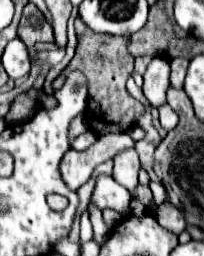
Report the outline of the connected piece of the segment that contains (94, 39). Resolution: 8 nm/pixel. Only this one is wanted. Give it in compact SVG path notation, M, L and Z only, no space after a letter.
M80 16L76 18L76 34L78 34L78 50L76 50L76 56L72 58L72 62L68 64L68 68L54 80L54 84L52 84L54 90L58 90L58 88L64 84L66 74L69 74L72 70L84 72L84 76L88 78L88 94L90 94L90 102L92 102L92 106L90 106L90 116L92 116L92 118L96 116L98 120L102 120L102 122L106 122L106 124L112 126L112 128L94 128L94 126L90 126L90 128L96 130L98 134L106 134L106 132L126 132L126 130L128 130L132 124L136 124L138 118L144 114L144 106L142 106L138 100L134 100L134 98L128 94L128 90L126 90L126 80L128 80L128 76L132 74L132 68L134 68L134 56L128 52L128 36L118 38L118 36L108 36L108 34L96 34L96 32L88 30L88 26L84 26L84 22L82 22Z

